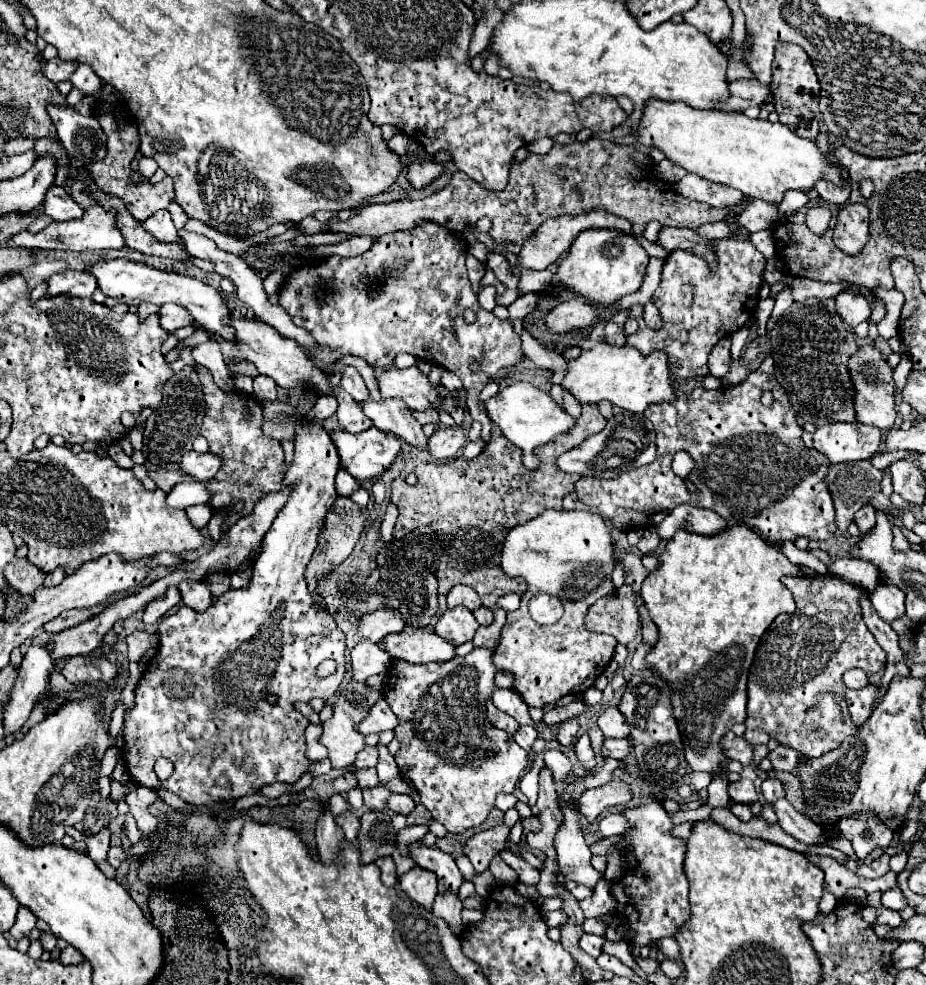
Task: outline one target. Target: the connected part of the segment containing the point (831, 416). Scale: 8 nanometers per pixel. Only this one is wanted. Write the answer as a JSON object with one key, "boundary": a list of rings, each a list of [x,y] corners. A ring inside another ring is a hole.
{"boundary":[[[806,298],[804,302],[794,302],[774,324],[770,334],[752,340],[740,360],[730,362],[730,372],[720,380],[722,384],[740,384],[770,352],[776,360],[776,378],[784,386],[792,408],[804,422],[812,422],[816,428],[826,422],[854,422],[852,380],[848,378],[846,368],[848,356],[856,350],[854,338],[856,336],[848,332],[848,324],[836,314],[834,298]]]}

